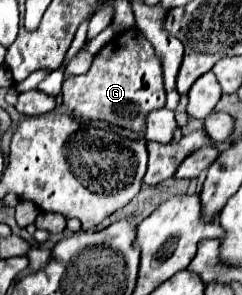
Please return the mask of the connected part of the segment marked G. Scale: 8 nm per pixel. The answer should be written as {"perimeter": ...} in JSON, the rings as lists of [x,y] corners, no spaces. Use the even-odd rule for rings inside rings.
{"perimeter":[[[140,30],[118,34],[100,50],[100,54],[96,54],[94,64],[86,74],[68,76],[64,80],[62,100],[78,122],[102,120],[110,126],[144,134],[148,114],[166,104],[162,66],[152,44]]]}

